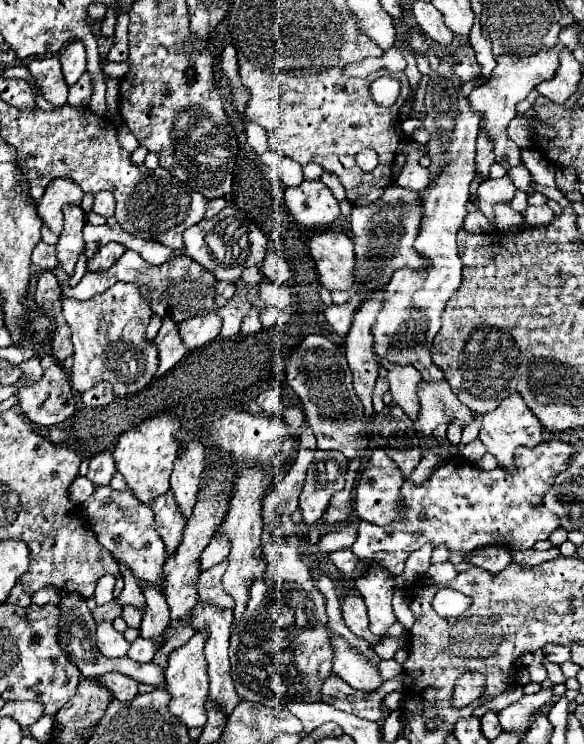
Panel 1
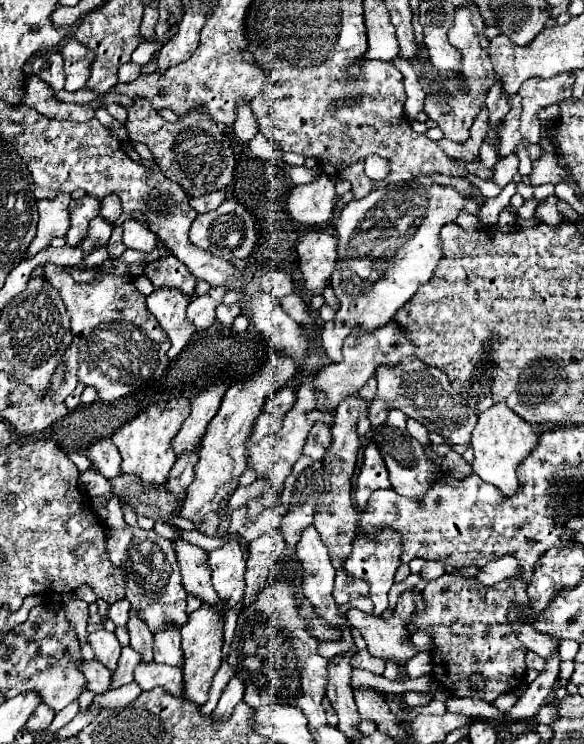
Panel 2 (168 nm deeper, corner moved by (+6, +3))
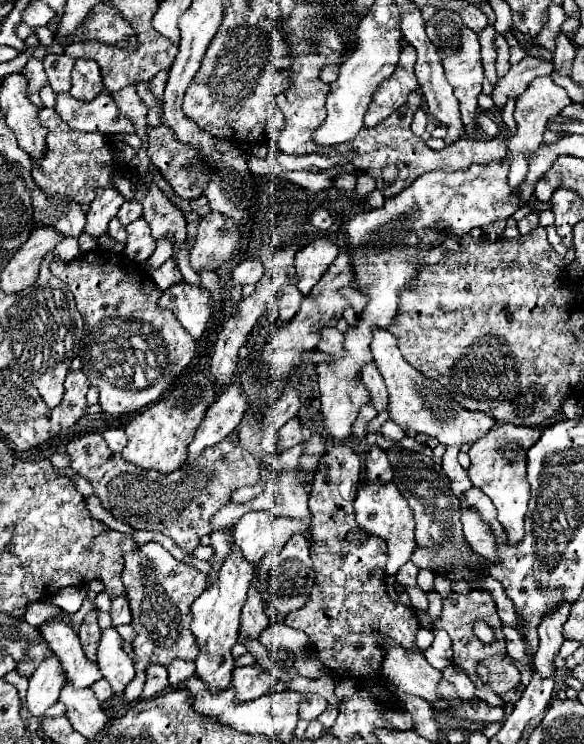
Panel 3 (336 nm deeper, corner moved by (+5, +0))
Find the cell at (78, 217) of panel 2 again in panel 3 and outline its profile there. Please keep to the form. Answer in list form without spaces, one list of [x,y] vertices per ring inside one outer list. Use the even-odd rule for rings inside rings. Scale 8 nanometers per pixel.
[[[98,189],[96,191],[96,199],[90,203],[90,211],[86,213],[84,233],[92,235],[94,239],[104,235],[106,229],[108,229],[110,219],[114,219],[118,207],[124,201],[126,199],[116,189]]]

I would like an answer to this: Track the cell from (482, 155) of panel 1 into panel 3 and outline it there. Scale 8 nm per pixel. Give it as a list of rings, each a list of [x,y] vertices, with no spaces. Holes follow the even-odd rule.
[[[526,55],[520,63],[512,65],[510,71],[504,77],[500,77],[498,83],[494,85],[490,97],[496,109],[502,109],[510,97],[518,99],[532,79],[540,75],[550,75],[552,71],[554,71],[552,63],[540,63],[540,59]]]

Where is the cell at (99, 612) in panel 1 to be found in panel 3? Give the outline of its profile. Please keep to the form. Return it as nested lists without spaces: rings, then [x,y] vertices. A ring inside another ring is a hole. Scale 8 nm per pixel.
[[[98,609],[88,611],[88,615],[84,617],[80,629],[78,629],[78,637],[82,641],[82,647],[88,655],[90,661],[96,661],[96,647],[100,641],[100,627],[98,627]]]

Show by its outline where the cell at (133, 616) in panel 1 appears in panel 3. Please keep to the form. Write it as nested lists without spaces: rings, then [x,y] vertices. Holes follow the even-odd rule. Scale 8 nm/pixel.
[[[118,597],[112,601],[112,609],[110,609],[110,617],[112,617],[112,625],[124,625],[124,623],[132,623],[132,615],[130,615],[130,607],[128,607],[128,599],[126,597]]]

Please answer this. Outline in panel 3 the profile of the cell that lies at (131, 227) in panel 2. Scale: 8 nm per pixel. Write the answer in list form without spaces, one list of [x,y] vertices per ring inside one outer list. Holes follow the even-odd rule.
[[[142,217],[132,221],[128,225],[128,243],[126,243],[128,257],[136,263],[142,263],[144,259],[148,259],[154,253],[154,247],[156,247],[156,241],[150,235],[148,223]]]

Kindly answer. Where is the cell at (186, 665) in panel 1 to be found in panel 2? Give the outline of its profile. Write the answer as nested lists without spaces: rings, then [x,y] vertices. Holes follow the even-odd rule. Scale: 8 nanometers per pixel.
[[[219,600],[217,608],[203,604],[195,612],[189,614],[187,626],[181,628],[181,638],[183,638],[183,652],[185,652],[185,664],[183,664],[183,674],[185,674],[185,698],[189,702],[195,702],[197,706],[203,706],[207,696],[209,696],[209,686],[213,682],[215,672],[219,670],[223,662],[223,626],[225,626],[225,600]]]

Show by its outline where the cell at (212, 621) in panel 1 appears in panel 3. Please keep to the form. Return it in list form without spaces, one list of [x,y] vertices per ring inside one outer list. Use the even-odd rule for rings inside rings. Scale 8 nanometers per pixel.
[[[92,433],[68,443],[66,453],[72,459],[72,469],[86,477],[94,487],[94,495],[102,501],[118,521],[132,529],[158,531],[170,537],[180,549],[192,553],[202,535],[212,533],[212,515],[230,501],[234,489],[254,485],[258,481],[258,461],[230,437],[208,447],[192,467],[180,467],[170,475],[150,469],[130,467],[122,455],[110,455],[102,435]]]

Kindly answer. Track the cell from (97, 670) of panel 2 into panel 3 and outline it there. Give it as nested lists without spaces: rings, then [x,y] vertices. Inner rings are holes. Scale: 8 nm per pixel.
[[[48,621],[40,629],[50,649],[60,659],[68,679],[76,687],[90,687],[102,679],[102,671],[84,655],[78,635],[70,631],[70,627],[64,621]]]

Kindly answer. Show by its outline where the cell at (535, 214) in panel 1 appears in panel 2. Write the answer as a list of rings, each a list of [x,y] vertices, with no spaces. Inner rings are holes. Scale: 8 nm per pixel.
[[[553,194],[549,196],[547,200],[543,200],[539,206],[537,206],[537,218],[541,218],[545,224],[551,224],[551,226],[557,226],[557,224],[563,224],[565,222],[565,216],[557,210],[557,202],[559,198]]]

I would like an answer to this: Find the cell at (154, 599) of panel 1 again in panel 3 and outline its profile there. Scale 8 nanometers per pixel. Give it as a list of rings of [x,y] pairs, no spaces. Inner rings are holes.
[[[174,659],[170,665],[168,665],[168,681],[172,687],[180,685],[184,679],[192,677],[194,675],[194,661],[182,661],[182,659]]]

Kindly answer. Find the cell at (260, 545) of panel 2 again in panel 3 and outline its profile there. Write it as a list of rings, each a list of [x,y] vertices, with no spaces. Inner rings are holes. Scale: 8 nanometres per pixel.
[[[254,579],[250,589],[248,589],[248,601],[242,609],[242,625],[240,625],[242,629],[240,629],[240,633],[248,635],[248,637],[254,637],[254,639],[260,637],[260,633],[268,625],[268,617],[264,613],[264,607],[266,605],[264,605],[262,595],[258,591],[258,579]]]

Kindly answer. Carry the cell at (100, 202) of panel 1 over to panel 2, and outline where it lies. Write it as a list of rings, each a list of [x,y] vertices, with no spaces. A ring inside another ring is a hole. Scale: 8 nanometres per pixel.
[[[107,196],[107,198],[103,198],[101,200],[101,216],[107,220],[107,222],[111,222],[111,224],[115,224],[117,222],[117,218],[121,216],[121,200],[117,200],[117,196]]]

